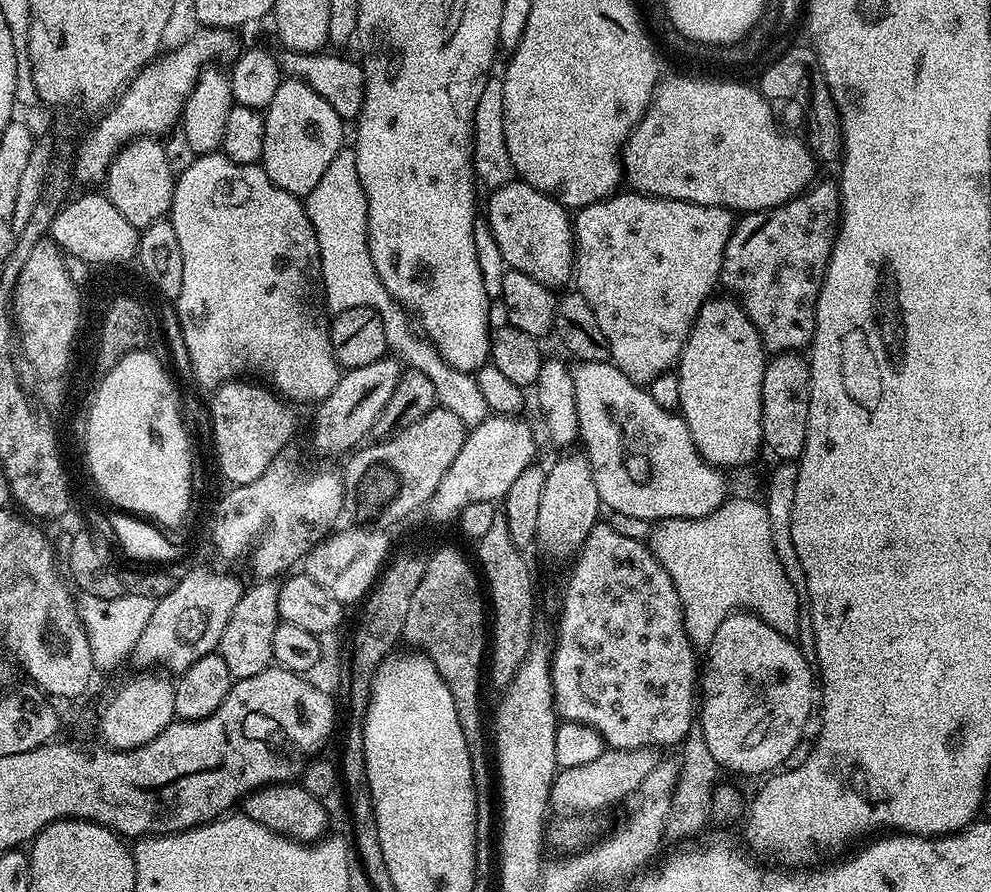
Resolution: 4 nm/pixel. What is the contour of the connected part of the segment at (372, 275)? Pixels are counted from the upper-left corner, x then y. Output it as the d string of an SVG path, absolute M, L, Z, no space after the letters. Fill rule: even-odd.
M341 147L340 152L334 154L334 162L326 166L326 174L322 174L318 186L310 190L306 207L318 238L318 280L321 285L324 283L324 304L329 308L329 313L350 310L354 306L366 306L374 310L386 326L388 352L393 357L402 358L408 368L430 378L439 407L450 410L450 414L458 414L466 426L475 426L488 419L490 413L486 398L482 398L482 390L478 390L475 375L447 364L439 350L417 331L408 313L388 293L386 286L382 286L382 278L378 278L378 270L374 270L374 258L370 258L368 195L362 190L356 154L351 147Z

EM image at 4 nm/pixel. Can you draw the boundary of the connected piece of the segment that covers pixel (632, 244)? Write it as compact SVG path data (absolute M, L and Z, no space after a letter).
M624 190L619 194L613 194L607 200L594 202L575 213L576 266L574 269L574 288L575 291L582 294L582 298L586 298L586 302L590 302L594 315L598 317L598 326L602 326L602 330L608 339L608 354L611 363L615 364L618 370L622 370L622 374L626 374L626 378L630 378L636 384L646 386L663 372L669 371L679 361L684 344L688 341L692 324L696 320L696 315L700 312L700 307L704 305L705 300L715 293L712 291L718 288L726 242L730 238L733 227L734 216L729 209L719 208L718 206L702 206L694 202L682 202L681 200L671 200L661 196L646 196L643 192L635 190Z

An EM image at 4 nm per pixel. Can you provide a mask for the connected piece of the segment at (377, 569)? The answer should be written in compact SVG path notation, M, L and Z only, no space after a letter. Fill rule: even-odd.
M355 526L356 528L344 528L333 531L331 534L319 540L307 556L302 561L303 575L308 576L314 582L318 582L318 586L322 586L327 590L339 604L351 606L355 600L363 601L365 597L372 591L377 583L378 577L381 575L382 569L385 567L386 561L389 559L388 552L388 536L387 531L381 530L376 526Z

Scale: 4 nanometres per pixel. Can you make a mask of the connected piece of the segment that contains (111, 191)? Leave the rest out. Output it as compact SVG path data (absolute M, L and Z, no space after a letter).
M156 138L132 140L112 159L108 174L102 181L103 191L108 200L114 202L118 214L122 214L122 218L126 218L126 222L130 222L138 230L165 219L172 211L176 176L168 161L168 152L160 143Z

